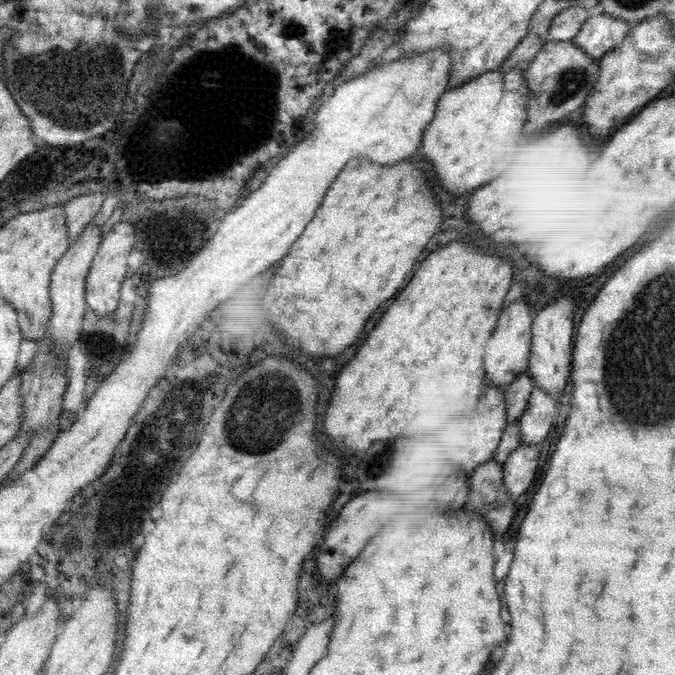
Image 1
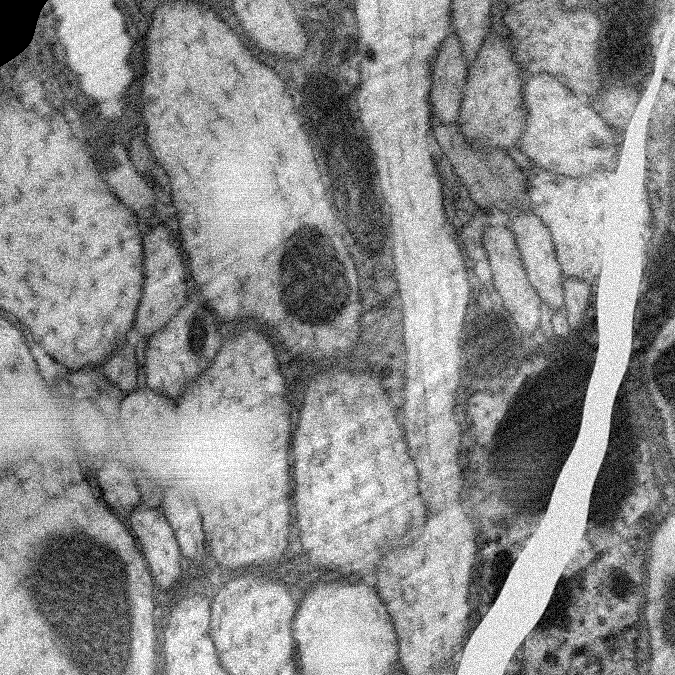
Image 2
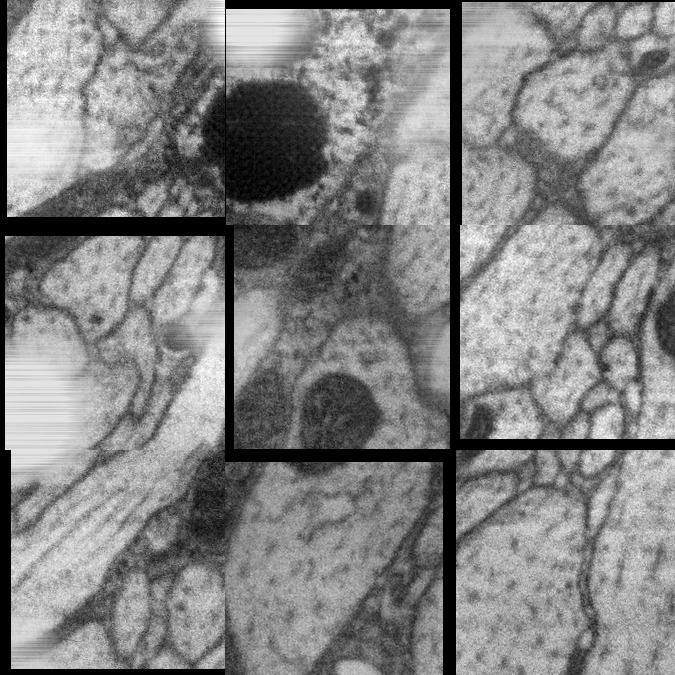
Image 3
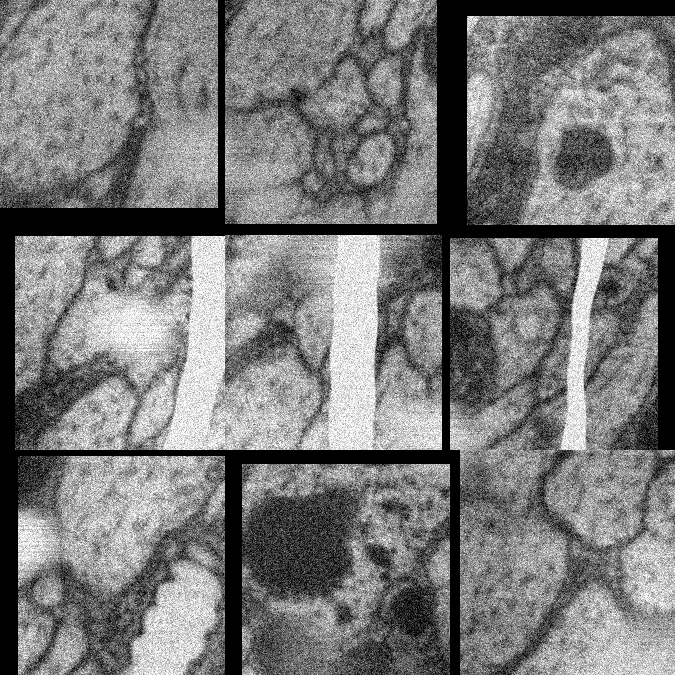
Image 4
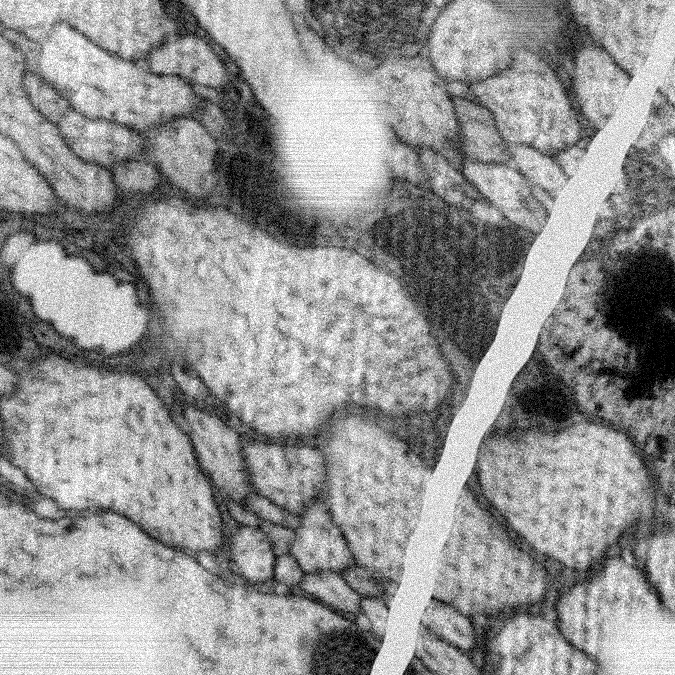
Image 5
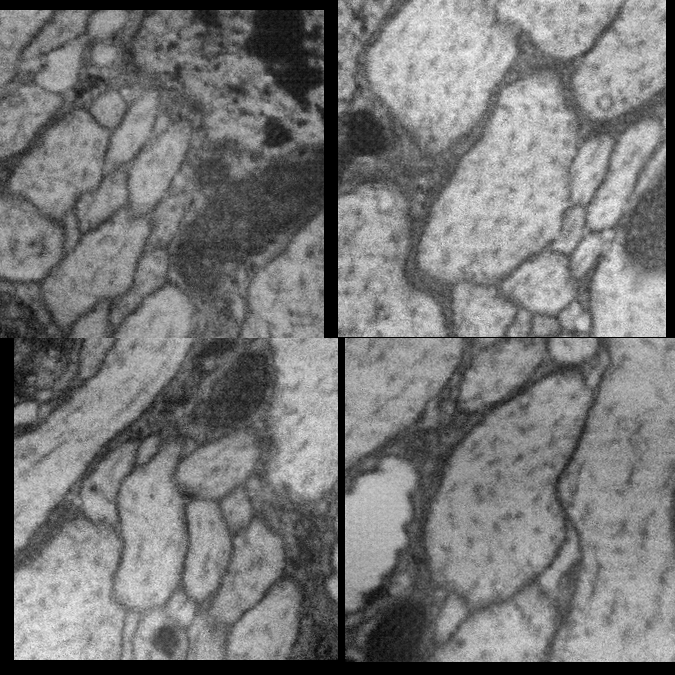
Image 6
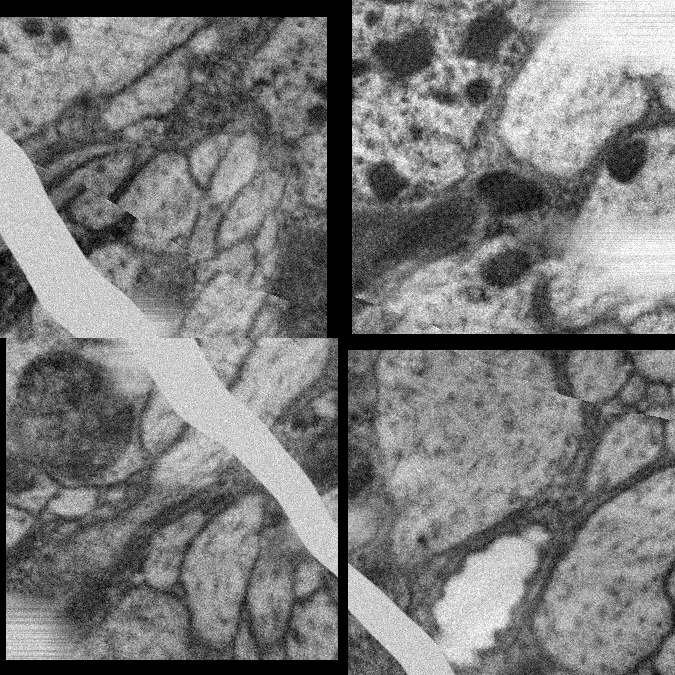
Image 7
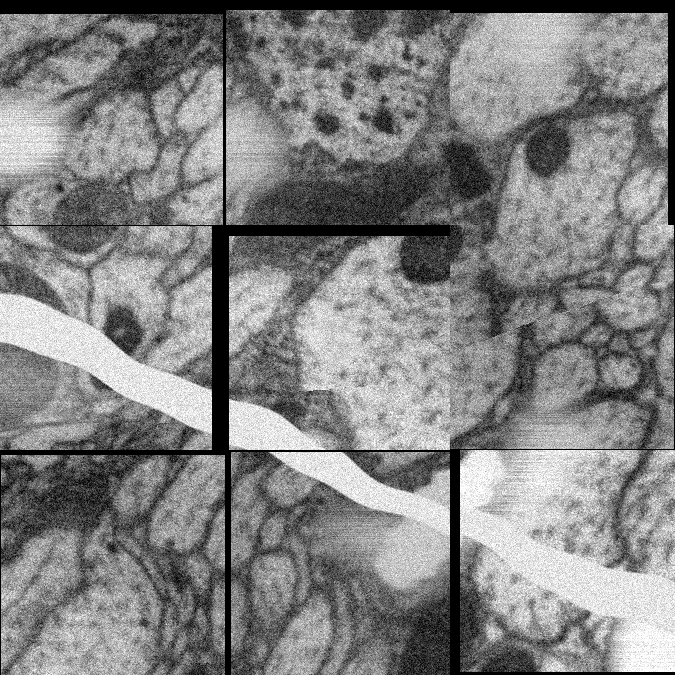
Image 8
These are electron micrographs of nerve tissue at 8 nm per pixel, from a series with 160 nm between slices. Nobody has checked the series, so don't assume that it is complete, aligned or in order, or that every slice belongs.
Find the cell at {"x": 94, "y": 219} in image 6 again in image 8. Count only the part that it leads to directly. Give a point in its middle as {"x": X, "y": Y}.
{"x": 147, "y": 186}

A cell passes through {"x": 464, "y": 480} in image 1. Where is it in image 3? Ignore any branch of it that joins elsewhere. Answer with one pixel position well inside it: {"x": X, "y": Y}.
{"x": 547, "y": 462}

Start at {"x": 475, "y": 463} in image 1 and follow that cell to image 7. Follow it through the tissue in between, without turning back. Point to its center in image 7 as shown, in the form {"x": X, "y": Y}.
{"x": 667, "y": 354}

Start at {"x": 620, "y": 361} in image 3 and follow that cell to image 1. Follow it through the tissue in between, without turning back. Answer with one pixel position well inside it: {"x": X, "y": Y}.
{"x": 536, "y": 420}

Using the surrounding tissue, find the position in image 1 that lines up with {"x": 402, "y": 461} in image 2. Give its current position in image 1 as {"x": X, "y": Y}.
{"x": 331, "y": 205}

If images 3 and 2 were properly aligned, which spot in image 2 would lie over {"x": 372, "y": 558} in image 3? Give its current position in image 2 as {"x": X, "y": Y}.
{"x": 195, "y": 230}

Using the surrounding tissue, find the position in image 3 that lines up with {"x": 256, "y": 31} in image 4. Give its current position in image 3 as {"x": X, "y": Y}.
{"x": 498, "y": 291}

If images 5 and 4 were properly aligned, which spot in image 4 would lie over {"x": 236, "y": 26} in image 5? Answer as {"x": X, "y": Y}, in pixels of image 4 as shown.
{"x": 272, "y": 270}

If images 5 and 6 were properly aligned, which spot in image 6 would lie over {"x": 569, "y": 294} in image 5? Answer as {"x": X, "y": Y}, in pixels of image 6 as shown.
{"x": 227, "y": 149}

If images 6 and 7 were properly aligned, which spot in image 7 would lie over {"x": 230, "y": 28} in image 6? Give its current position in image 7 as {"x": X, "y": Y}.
{"x": 321, "y": 101}

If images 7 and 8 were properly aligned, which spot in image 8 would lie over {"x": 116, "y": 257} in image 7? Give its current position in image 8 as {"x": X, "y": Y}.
{"x": 42, "y": 199}

